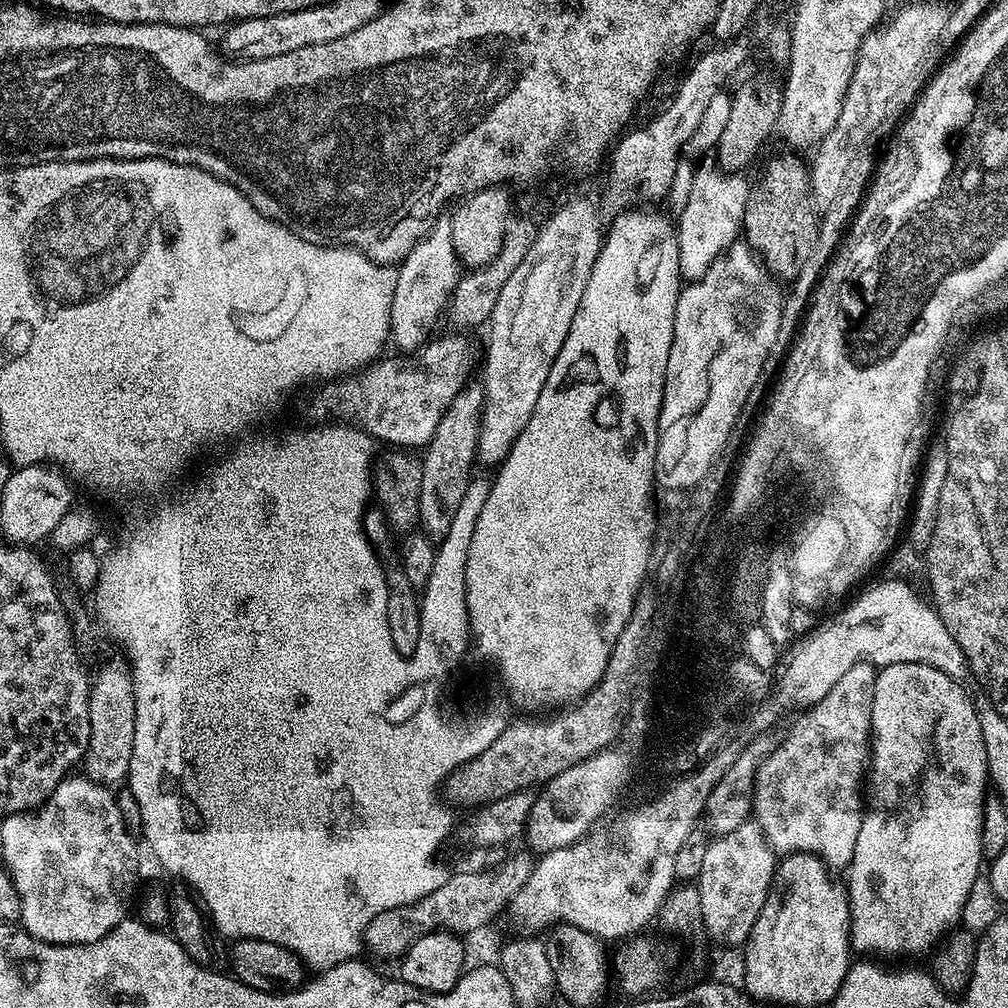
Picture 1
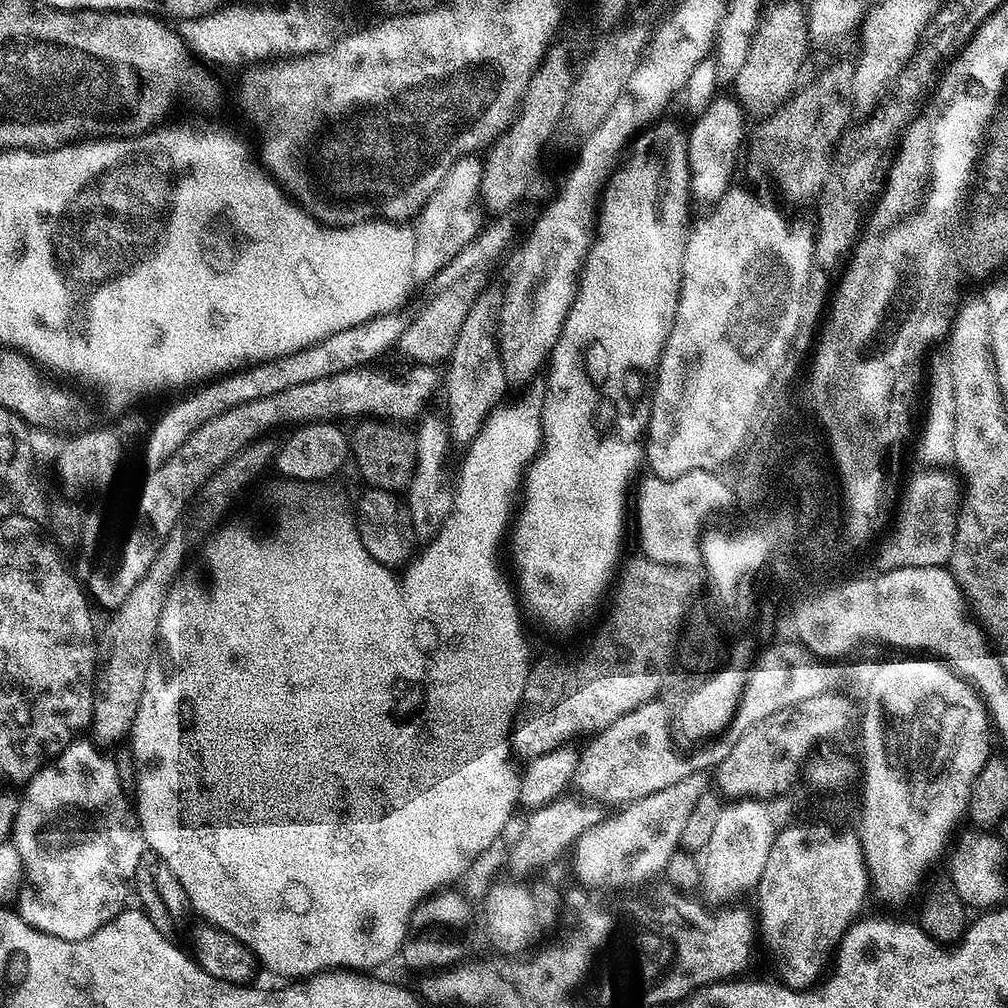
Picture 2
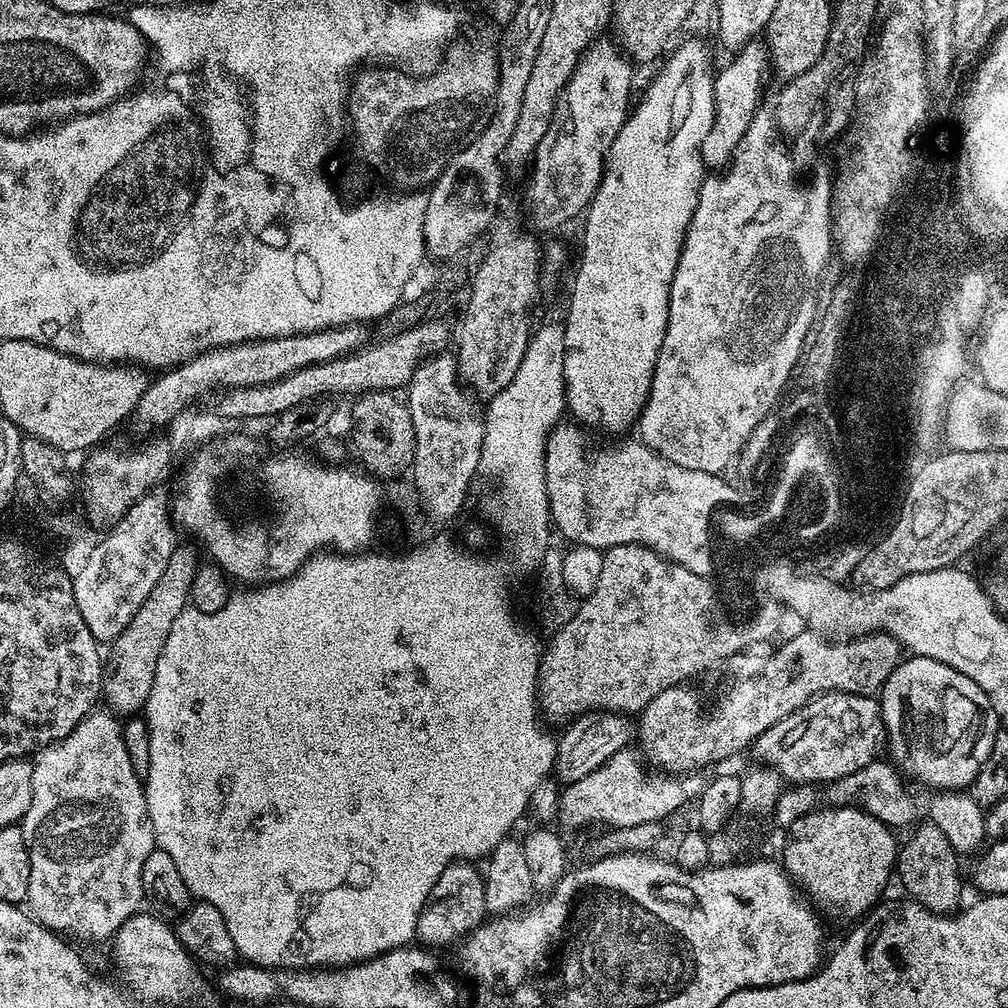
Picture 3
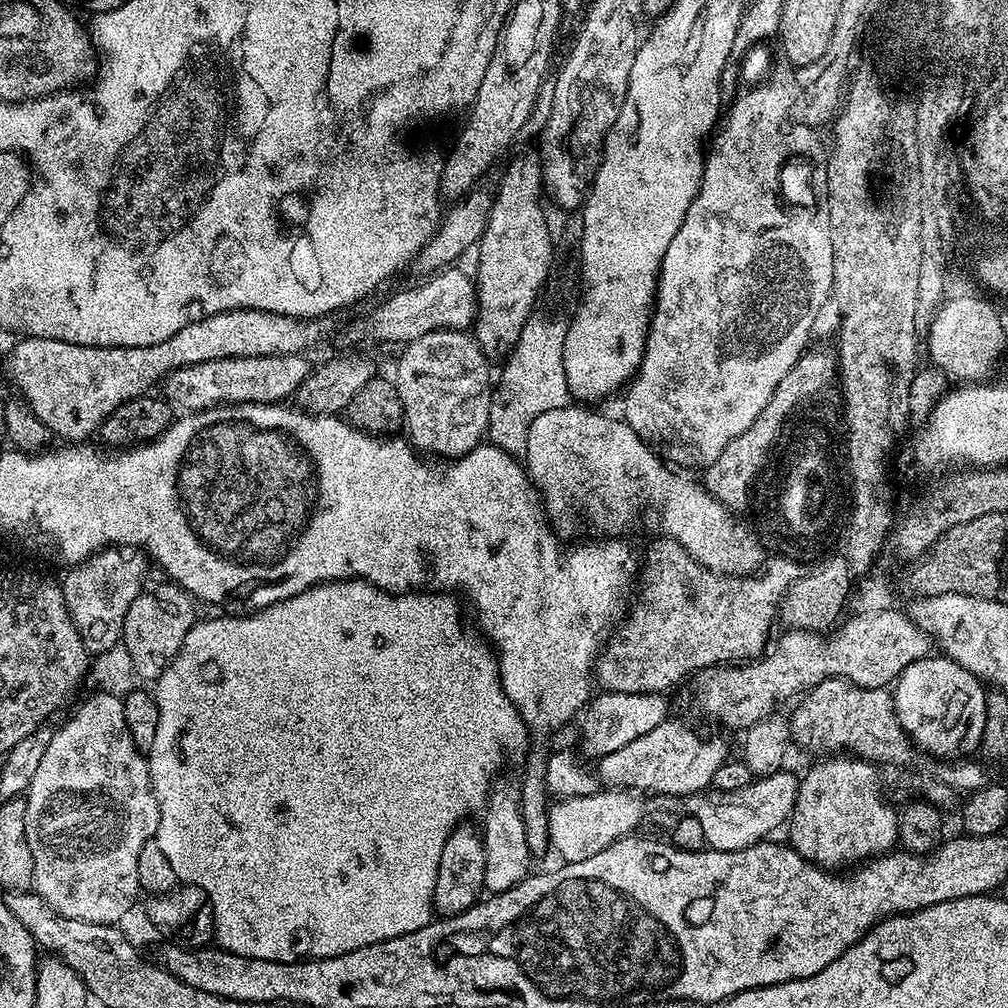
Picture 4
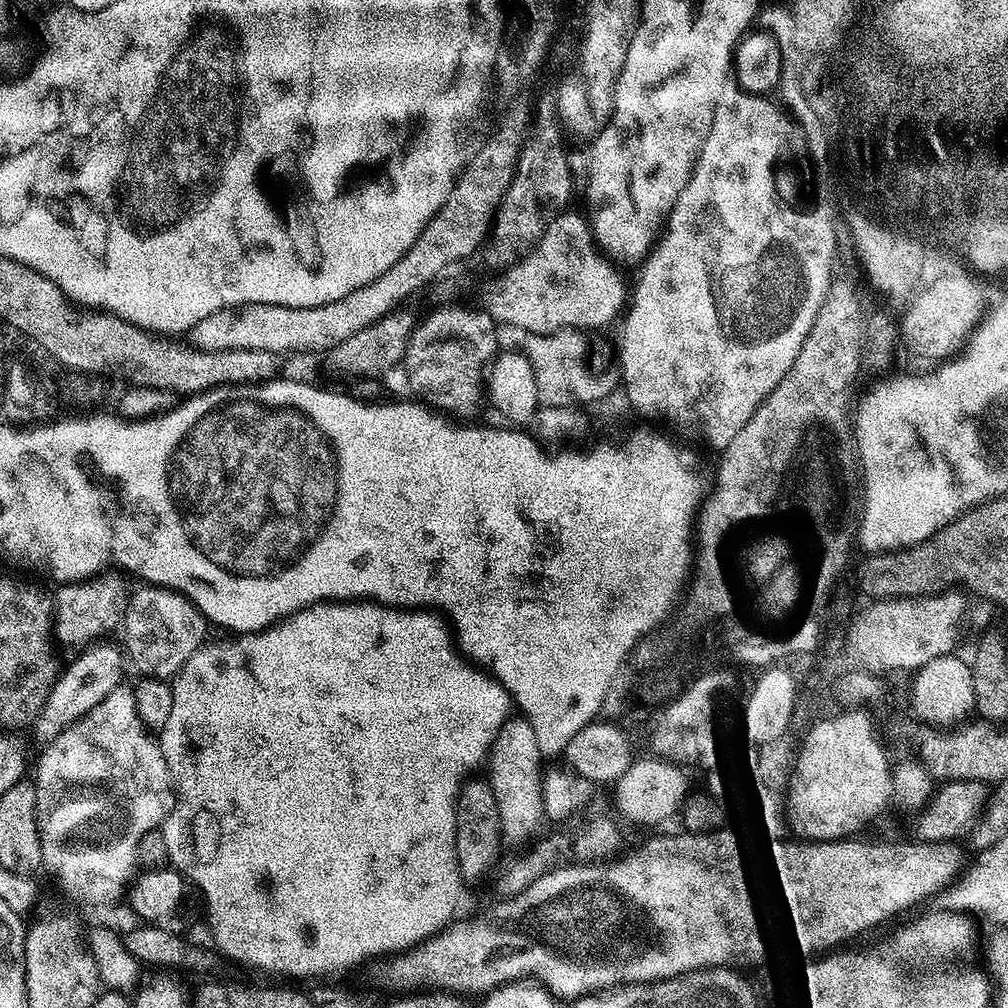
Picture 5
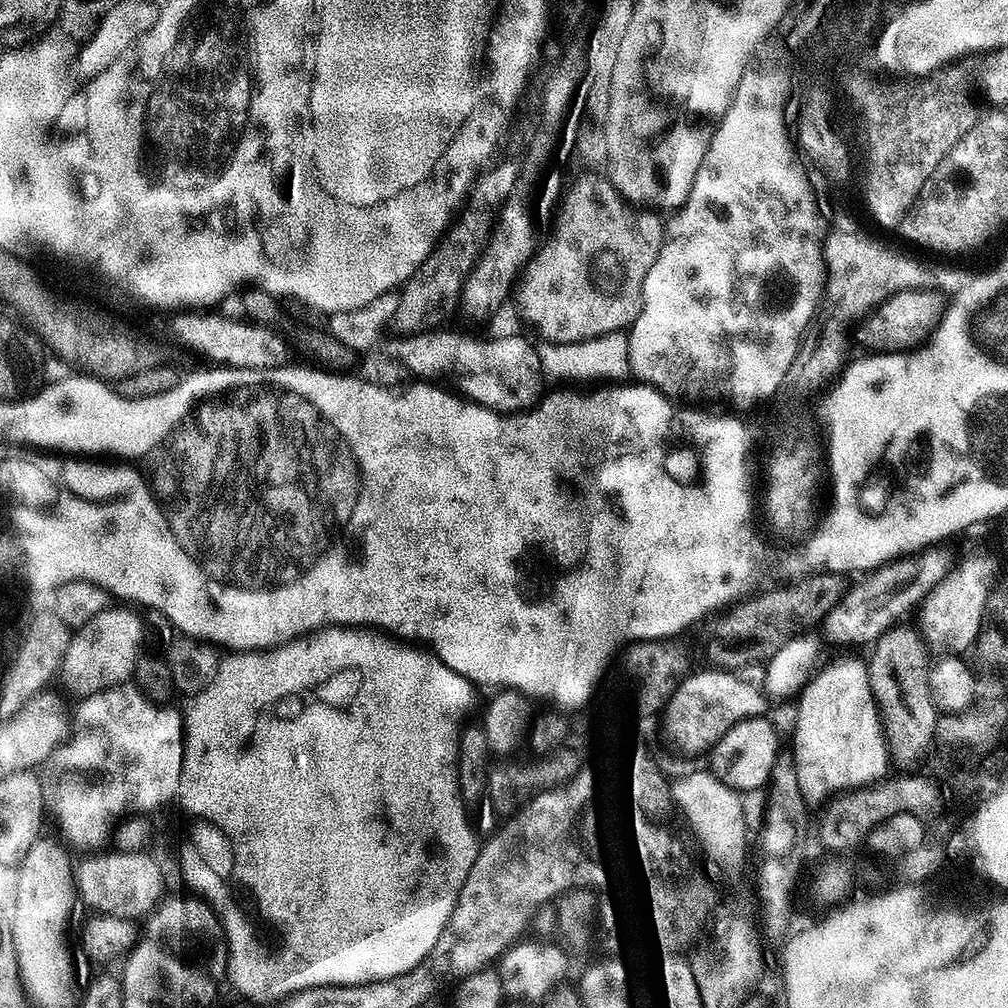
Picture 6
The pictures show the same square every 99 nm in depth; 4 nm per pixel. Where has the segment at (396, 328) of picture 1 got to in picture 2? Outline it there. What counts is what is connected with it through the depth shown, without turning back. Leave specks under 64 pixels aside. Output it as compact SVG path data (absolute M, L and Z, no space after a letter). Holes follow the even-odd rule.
M464 156L450 168L414 220L414 266L417 277L435 277L451 260L476 237L482 227L480 220L480 183L483 163L472 156Z

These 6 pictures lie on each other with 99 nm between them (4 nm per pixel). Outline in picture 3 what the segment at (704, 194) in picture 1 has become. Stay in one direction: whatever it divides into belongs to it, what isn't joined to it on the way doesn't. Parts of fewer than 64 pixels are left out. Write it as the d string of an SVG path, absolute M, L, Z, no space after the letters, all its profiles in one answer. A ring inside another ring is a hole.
M757 38L744 44L740 51L731 57L732 61L724 69L715 73L712 85L714 86L714 126L710 126L710 134L700 147L700 157L705 165L712 170L720 170L732 159L732 151L742 142L742 134L746 134L746 126L754 118L758 110L756 104L756 87L764 76L764 71L769 71L770 57L768 45L763 39Z

